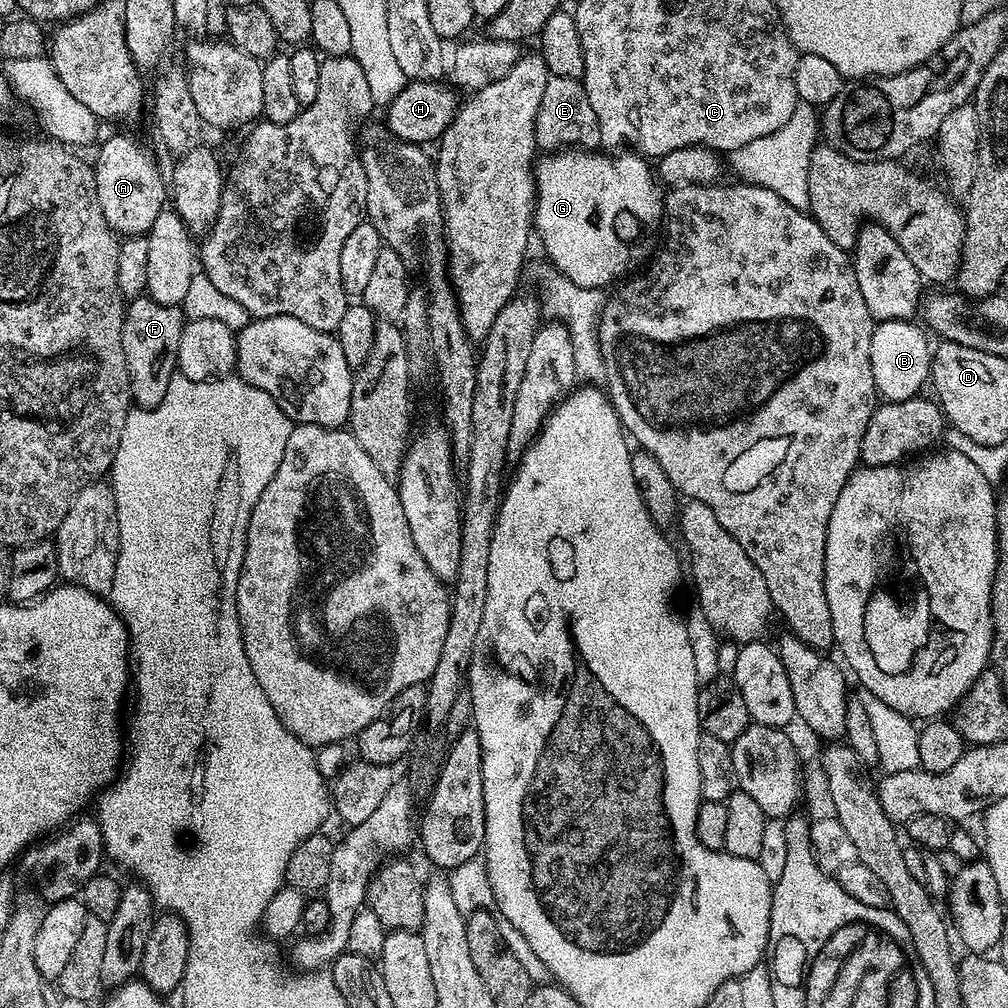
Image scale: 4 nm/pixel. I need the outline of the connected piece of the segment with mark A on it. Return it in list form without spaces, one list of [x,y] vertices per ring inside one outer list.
[[[112,136],[104,145],[99,145],[100,153],[94,159],[96,170],[96,189],[98,190],[98,206],[102,206],[102,214],[106,214],[106,222],[112,231],[121,237],[143,236],[151,230],[155,218],[166,208],[166,180],[160,177],[152,156],[136,140],[128,136]]]

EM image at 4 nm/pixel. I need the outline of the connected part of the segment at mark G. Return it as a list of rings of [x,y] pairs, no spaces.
[[[568,146],[565,152],[556,152],[553,156],[541,155],[535,161],[536,203],[532,223],[549,262],[559,275],[579,288],[601,290],[611,280],[619,281],[635,273],[653,255],[664,223],[665,193],[659,183],[652,184],[653,169],[652,172],[648,169],[649,161],[639,151],[607,156],[604,152],[579,152],[570,147],[576,146]]]

